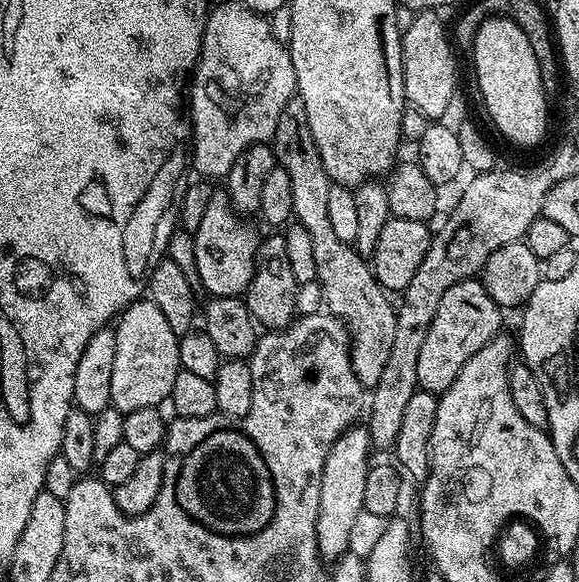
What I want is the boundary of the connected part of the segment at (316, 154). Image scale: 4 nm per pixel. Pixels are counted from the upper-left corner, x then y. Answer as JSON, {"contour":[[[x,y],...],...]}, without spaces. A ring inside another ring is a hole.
{"contour":[[[298,97],[291,99],[285,109],[281,109],[273,150],[276,164],[285,173],[289,173],[294,222],[309,233],[313,244],[313,257],[317,260],[317,279],[323,290],[324,308],[347,326],[347,335],[351,339],[351,368],[363,388],[372,389],[380,380],[381,373],[388,364],[389,353],[392,352],[397,307],[394,302],[391,304],[392,296],[375,280],[370,262],[360,257],[352,244],[338,240],[333,234],[328,212],[332,182],[325,173],[321,153],[313,141],[309,116],[305,113],[305,101]]]}

